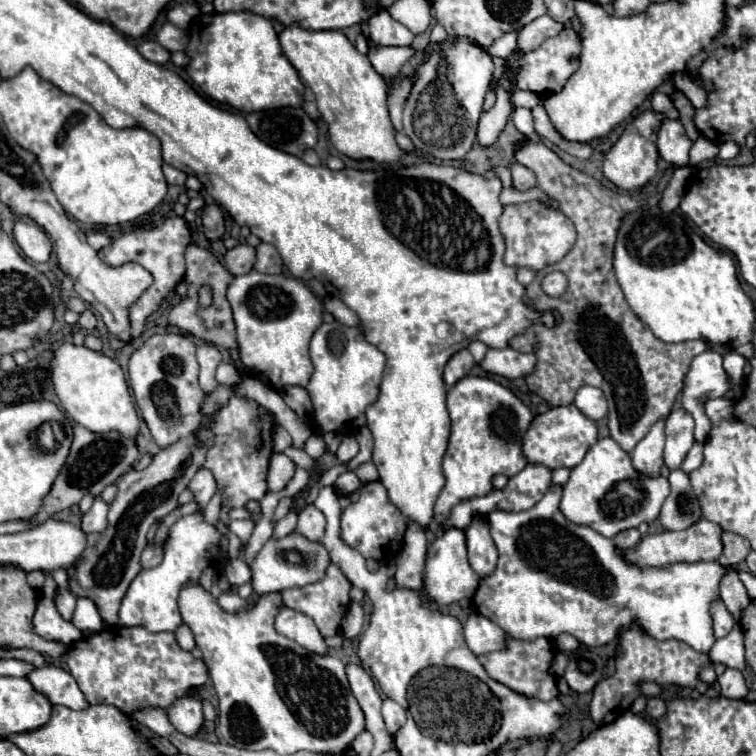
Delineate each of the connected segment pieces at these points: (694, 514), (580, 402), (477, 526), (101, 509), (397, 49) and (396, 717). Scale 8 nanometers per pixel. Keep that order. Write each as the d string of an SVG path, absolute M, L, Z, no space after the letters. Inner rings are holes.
M673 470L669 474L669 484L671 494L661 508L659 522L671 532L691 528L701 518L701 504L697 504L697 496L693 496L689 476L683 470Z
M581 386L575 394L575 406L591 420L601 420L607 414L605 394L595 386Z
M475 516L465 530L469 564L479 576L487 576L495 570L497 564L497 548L489 534L489 524L485 516Z
M97 498L93 502L93 506L89 508L89 512L83 514L81 528L85 532L103 532L107 528L107 510L109 510L109 504L105 504L101 498Z
M371 44L369 48L369 62L383 78L395 78L399 74L399 68L415 54L411 46L389 46L381 48L381 44Z
M391 698L383 700L383 718L385 718L385 726L391 734L395 734L403 724L405 724L405 710Z

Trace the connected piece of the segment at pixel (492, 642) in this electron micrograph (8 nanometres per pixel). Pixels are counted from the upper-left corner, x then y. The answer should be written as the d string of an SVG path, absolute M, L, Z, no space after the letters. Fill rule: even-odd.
M479 612L471 614L469 620L463 624L463 634L465 634L467 646L477 656L501 650L505 646L505 638L507 638L507 634L497 624L493 624L489 618L481 616ZM471 618L475 618L475 620L471 622Z

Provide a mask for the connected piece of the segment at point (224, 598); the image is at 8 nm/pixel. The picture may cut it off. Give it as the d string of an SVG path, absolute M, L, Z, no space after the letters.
M223 592L219 596L218 602L226 612L239 612L239 610L243 610L247 606L247 602L243 598L239 598L237 594L233 594L233 592Z

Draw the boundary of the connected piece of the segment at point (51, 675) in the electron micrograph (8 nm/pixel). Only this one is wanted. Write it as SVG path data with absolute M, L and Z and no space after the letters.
M49 664L43 668L33 668L27 674L27 680L39 694L47 696L51 704L61 704L71 710L83 710L89 706L75 678L59 666Z

